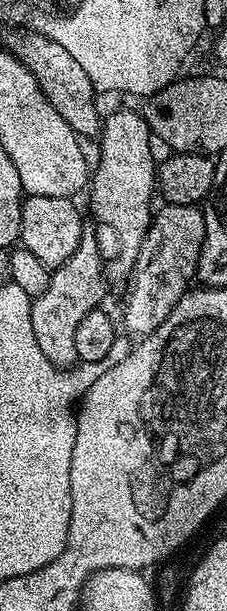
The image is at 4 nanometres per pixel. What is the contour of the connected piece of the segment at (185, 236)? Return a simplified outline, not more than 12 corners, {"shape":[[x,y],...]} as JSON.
{"shape":[[198,206],[154,212],[121,327],[151,335],[196,278]]}

